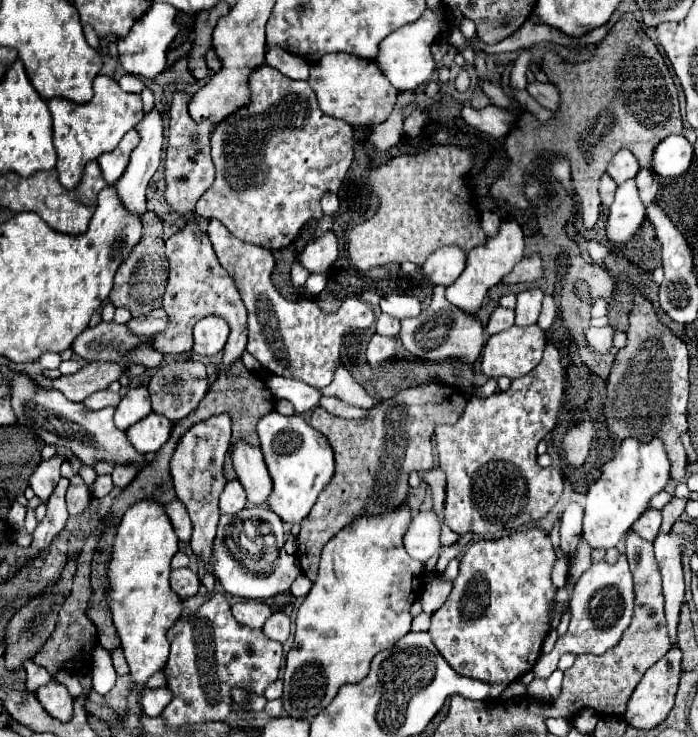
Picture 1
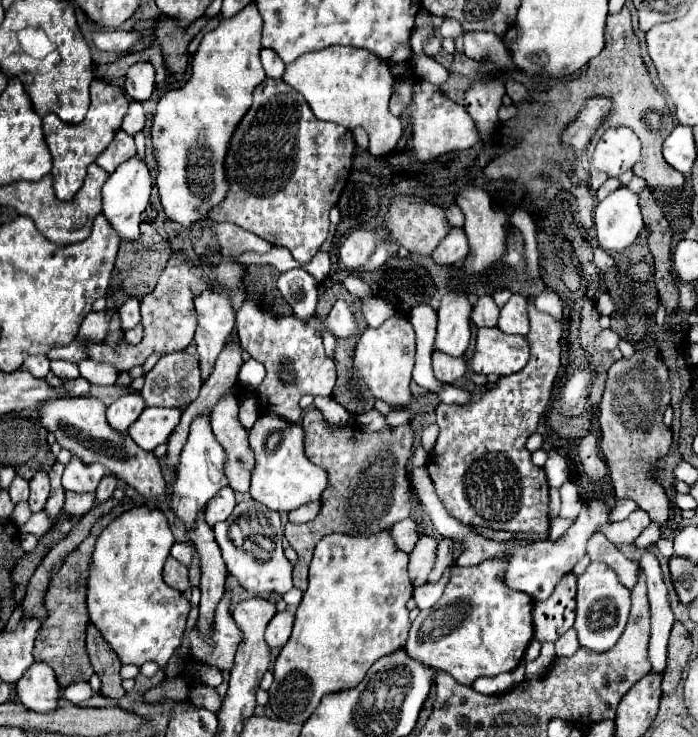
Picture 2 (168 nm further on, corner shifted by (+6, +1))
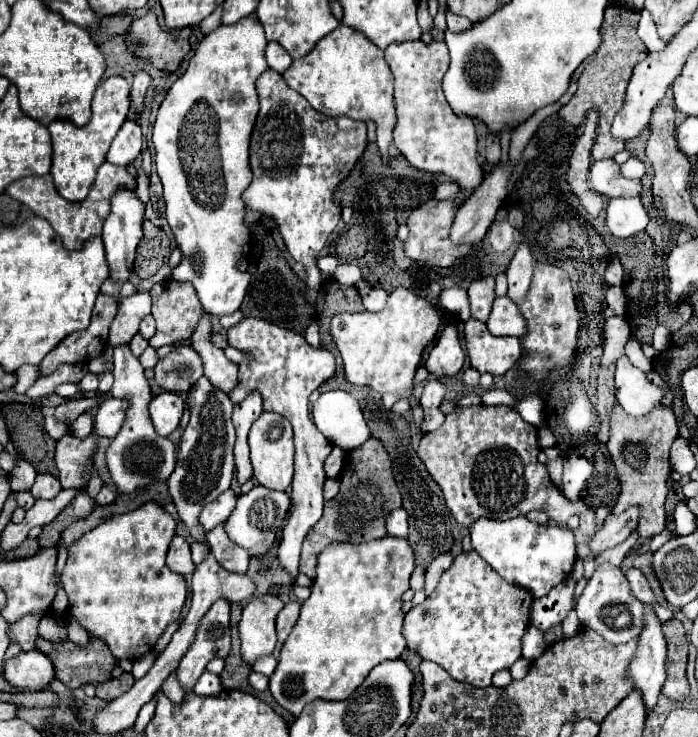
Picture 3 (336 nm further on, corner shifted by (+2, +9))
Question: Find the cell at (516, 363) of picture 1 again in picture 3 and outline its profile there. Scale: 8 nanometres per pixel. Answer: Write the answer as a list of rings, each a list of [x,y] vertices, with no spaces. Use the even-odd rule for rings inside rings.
[[[470,318],[464,324],[464,340],[470,366],[478,372],[504,376],[522,356],[520,340],[514,336],[492,336],[484,322]]]

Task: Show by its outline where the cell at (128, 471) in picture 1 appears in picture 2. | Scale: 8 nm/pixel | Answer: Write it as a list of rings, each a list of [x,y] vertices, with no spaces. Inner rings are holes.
[[[106,474],[106,476],[102,478],[102,482],[98,484],[98,490],[96,490],[96,500],[98,500],[98,502],[104,502],[104,500],[112,498],[112,496],[114,496],[116,486],[118,486],[118,478],[116,478],[116,476]]]

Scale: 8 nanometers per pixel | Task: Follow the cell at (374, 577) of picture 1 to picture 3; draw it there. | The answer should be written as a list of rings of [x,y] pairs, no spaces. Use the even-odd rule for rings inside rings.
[[[384,536],[380,540],[364,544],[332,544],[320,558],[316,568],[316,580],[310,598],[302,604],[300,618],[284,642],[278,666],[270,676],[270,692],[274,700],[286,708],[292,716],[300,716],[304,706],[312,700],[344,700],[348,698],[370,674],[374,666],[384,660],[396,660],[406,648],[402,636],[404,612],[402,594],[410,588],[408,580],[414,570],[414,552],[404,538]]]

